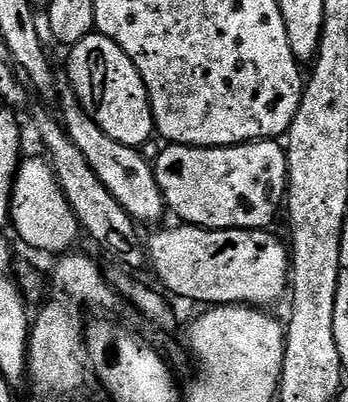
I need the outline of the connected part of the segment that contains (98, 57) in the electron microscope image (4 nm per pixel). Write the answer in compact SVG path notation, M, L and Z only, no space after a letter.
M92 33L87 35L80 43L74 44L70 48L71 56L67 59L67 73L71 77L69 79L70 87L77 93L77 97L81 101L81 105L84 109L89 113L89 117L93 117L93 121L98 125L104 133L107 134L109 138L113 141L117 141L121 145L125 145L126 147L133 147L136 149L142 148L142 143L147 143L152 137L156 134L155 121L154 121L154 113L151 111L151 101L150 97L147 93L147 87L145 81L142 79L141 73L136 69L135 63L131 58L122 51L115 42L109 37L105 37L104 35L100 35L98 33Z

